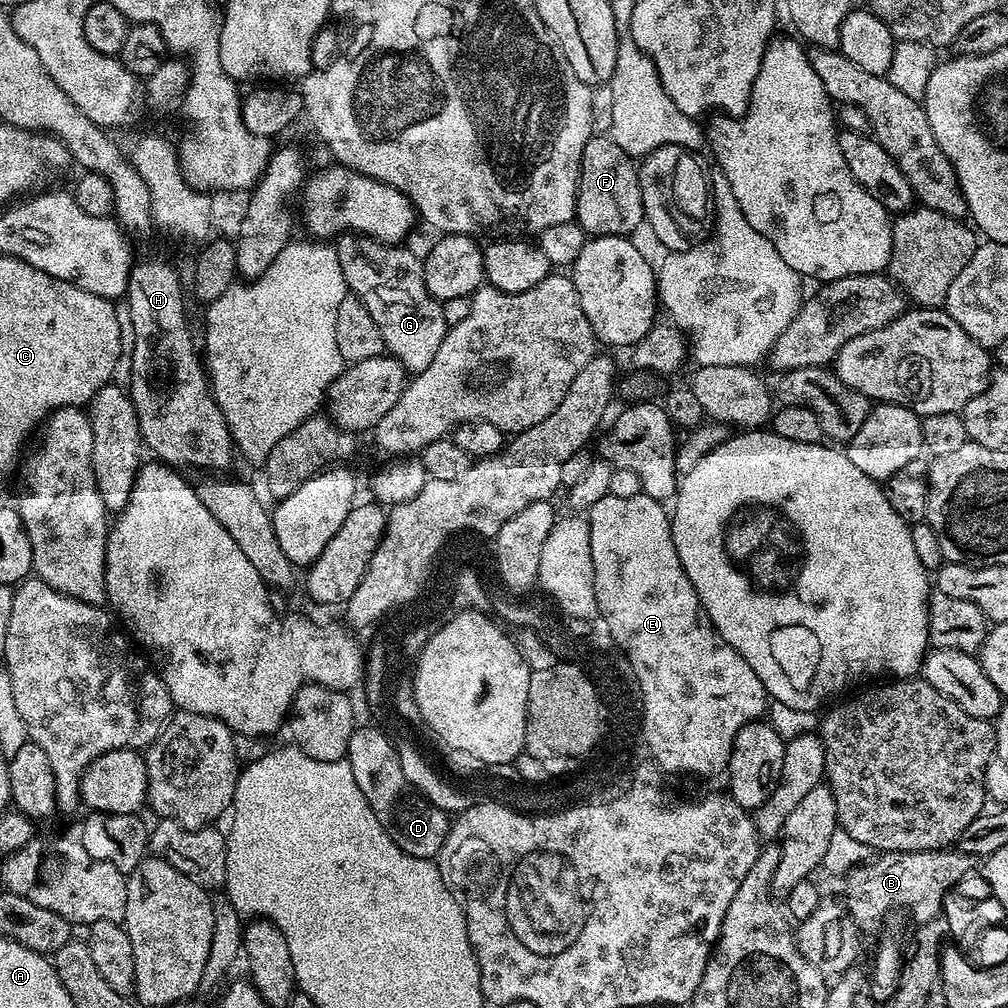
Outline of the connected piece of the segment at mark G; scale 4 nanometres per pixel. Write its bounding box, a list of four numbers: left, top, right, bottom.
[334,232,449,374]

